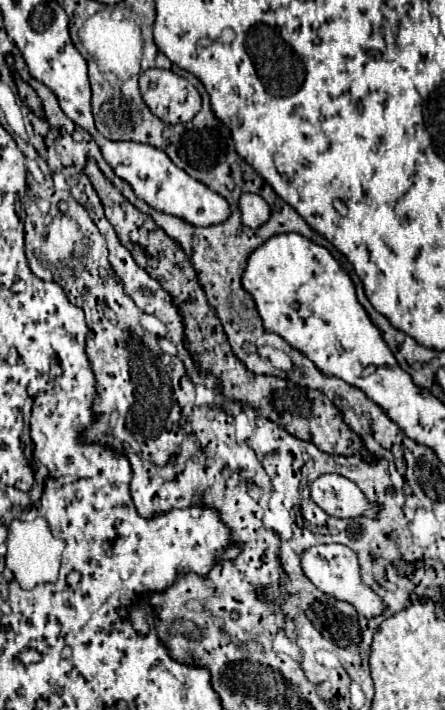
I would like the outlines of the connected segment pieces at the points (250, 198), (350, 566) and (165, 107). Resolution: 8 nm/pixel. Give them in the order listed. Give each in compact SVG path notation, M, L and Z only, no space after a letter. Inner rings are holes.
M240 194L240 214L242 214L242 224L248 228L260 228L260 224L268 222L270 216L270 208L268 202L262 196L256 194Z
M322 544L322 546L312 546L308 550L302 552L300 556L300 566L306 574L306 578L322 592L338 598L338 600L346 600L350 604L354 604L354 608L360 612L360 616L364 618L374 618L386 612L386 604L384 600L374 594L370 588L366 588L362 584L360 578L360 566L358 566L358 556L356 552L352 552L348 546L342 544Z
M146 70L140 76L142 98L166 124L184 124L190 122L200 110L198 90L182 76L170 70Z

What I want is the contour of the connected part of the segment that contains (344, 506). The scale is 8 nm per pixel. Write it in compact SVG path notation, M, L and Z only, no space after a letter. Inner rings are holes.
M324 474L316 478L310 484L310 498L324 512L338 514L338 518L376 518L380 510L380 506L372 504L354 482L338 474Z

